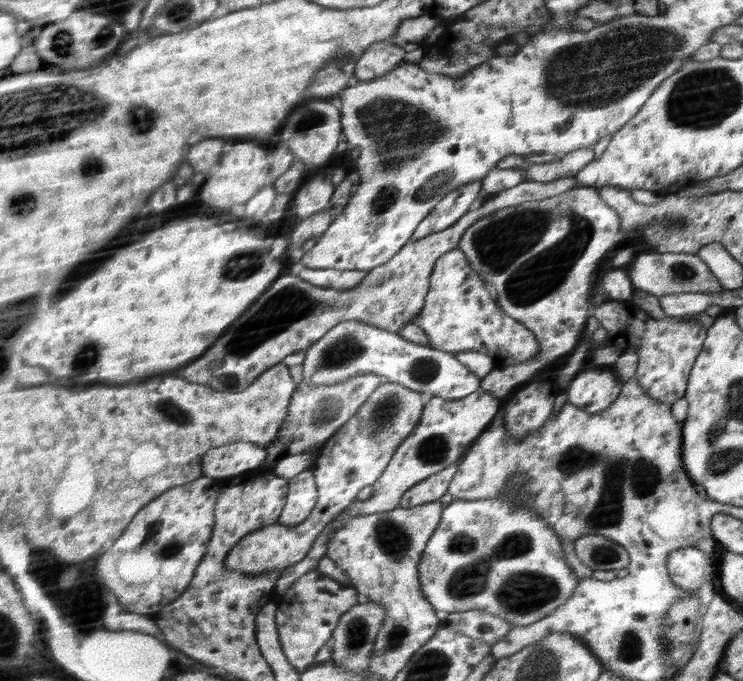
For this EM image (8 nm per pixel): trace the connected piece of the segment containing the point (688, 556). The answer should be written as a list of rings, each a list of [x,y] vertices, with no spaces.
[[[684,547],[668,553],[668,574],[672,584],[682,589],[699,590],[704,584],[717,584],[719,562],[713,555],[705,556],[696,547]]]

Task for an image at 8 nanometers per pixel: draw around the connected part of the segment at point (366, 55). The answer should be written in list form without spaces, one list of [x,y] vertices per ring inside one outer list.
[[[376,42],[366,49],[356,64],[357,81],[369,81],[394,70],[404,63],[404,47],[394,42]]]

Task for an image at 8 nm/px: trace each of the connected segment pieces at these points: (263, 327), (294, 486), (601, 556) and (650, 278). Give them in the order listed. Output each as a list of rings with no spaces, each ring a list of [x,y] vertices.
[[[574,177],[552,182],[522,182],[508,187],[502,192],[494,193],[478,207],[476,214],[464,216],[450,228],[435,232],[428,237],[412,238],[387,264],[368,270],[364,280],[348,290],[336,290],[314,286],[300,279],[294,272],[276,278],[260,298],[256,298],[239,318],[228,326],[215,344],[206,350],[196,362],[182,370],[182,376],[190,382],[205,385],[216,391],[232,393],[248,389],[271,366],[282,362],[284,358],[306,350],[318,342],[324,334],[334,329],[340,322],[358,319],[372,326],[398,334],[406,324],[414,323],[414,318],[424,309],[424,298],[427,298],[431,286],[432,270],[435,270],[439,259],[458,248],[460,238],[468,226],[494,211],[523,202],[544,200],[578,187]]]
[[[311,468],[293,476],[289,482],[290,493],[287,495],[287,504],[278,523],[296,526],[307,520],[314,506],[318,504],[318,486]]]
[[[584,536],[574,541],[574,552],[590,570],[620,570],[630,562],[627,550],[604,536]]]
[[[656,250],[642,252],[635,256],[630,270],[627,271],[635,289],[644,290],[654,296],[668,296],[668,294],[716,294],[726,288],[714,276],[710,267],[696,254],[672,254],[672,252],[658,253]]]

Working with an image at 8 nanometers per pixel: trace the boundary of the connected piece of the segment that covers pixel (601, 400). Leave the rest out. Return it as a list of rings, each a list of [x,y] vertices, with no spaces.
[[[610,366],[584,368],[567,384],[568,402],[589,414],[597,414],[616,401],[622,386]]]

